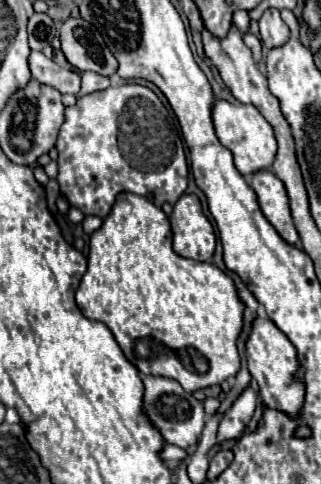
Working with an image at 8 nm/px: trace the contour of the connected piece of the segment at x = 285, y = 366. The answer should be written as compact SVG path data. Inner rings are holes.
M258 318L254 322L252 336L246 342L248 370L258 384L258 394L262 398L262 408L272 408L288 414L290 418L300 418L304 406L304 382L298 378L298 354L292 342L276 328L268 318Z

